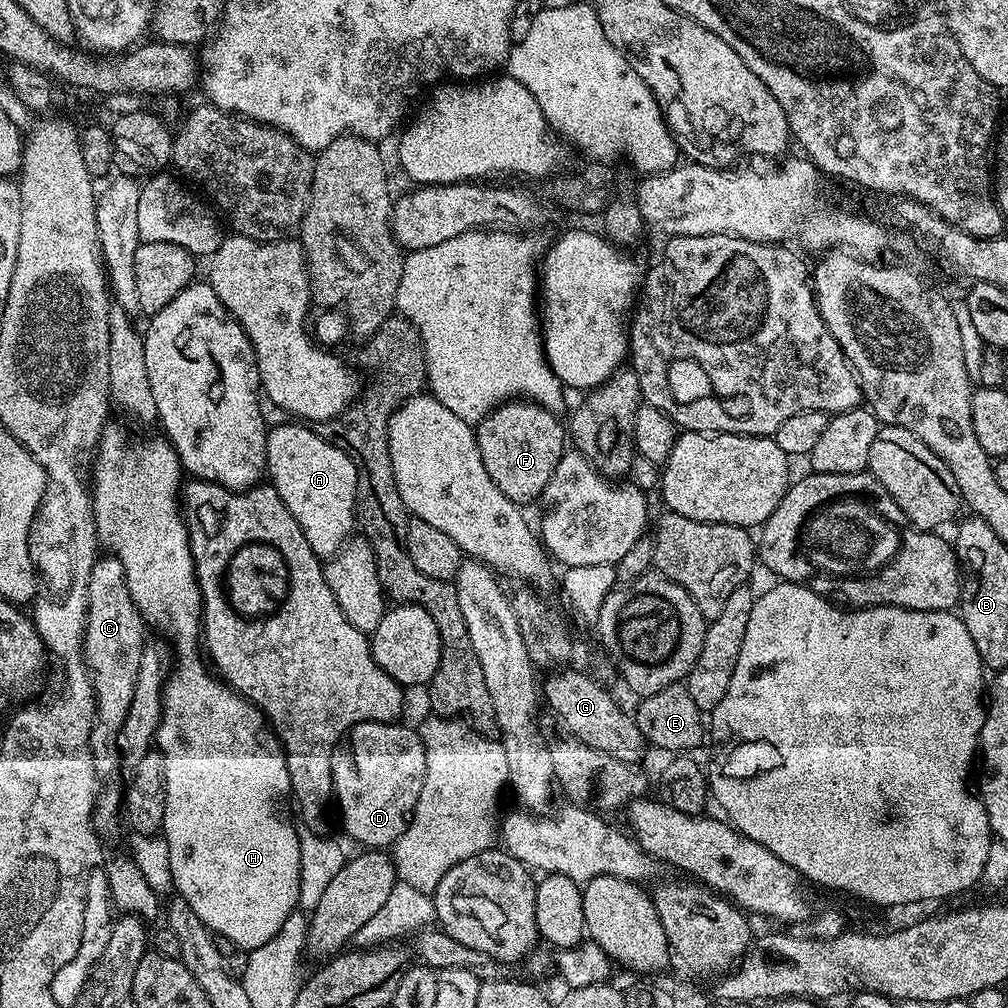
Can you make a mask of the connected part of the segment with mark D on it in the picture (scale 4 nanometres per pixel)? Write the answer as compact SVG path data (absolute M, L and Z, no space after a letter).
M362 722L350 729L346 744L347 740L352 747L352 760L337 759L332 765L334 800L338 808L340 804L344 832L364 844L360 846L365 849L387 849L408 829L408 818L418 802L418 794L422 794L426 750L419 731L407 728L404 722Z

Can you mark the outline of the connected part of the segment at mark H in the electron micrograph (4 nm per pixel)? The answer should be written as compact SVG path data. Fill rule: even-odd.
M109 431L100 437L99 445L94 453L94 459L90 464L90 491L92 494L92 513L94 514L94 526L96 527L96 539L101 549L107 550L111 555L117 556L122 562L122 570L126 586L130 592L130 598L134 606L139 610L149 629L157 628L164 636L172 636L171 647L174 649L174 667L170 672L170 679L164 685L163 711L160 714L160 725L156 728L155 747L164 762L164 793L166 794L166 810L164 811L164 826L162 835L168 843L170 850L170 870L172 871L172 888L202 918L202 922L208 931L216 936L224 936L238 947L251 950L270 942L274 934L286 922L288 915L297 911L297 900L299 898L299 838L297 836L297 825L288 821L288 812L284 809L284 796L291 793L290 774L286 770L286 758L280 742L276 738L269 723L264 718L264 713L259 708L239 696L237 692L228 687L223 680L217 678L210 671L205 657L202 655L202 609L200 606L200 587L196 581L196 567L188 541L188 527L184 525L184 514L182 511L182 469L178 454L173 450L172 443L163 435L157 434L149 440L142 440L135 444L130 451L128 444L118 433Z

